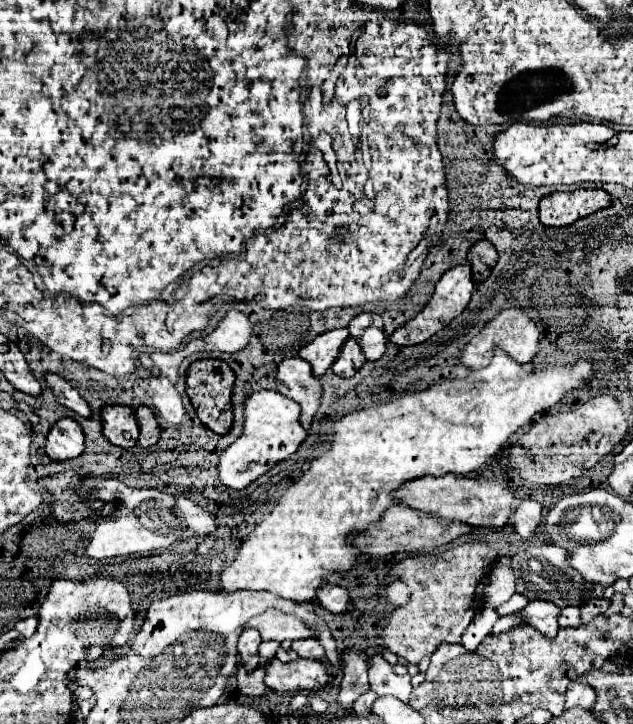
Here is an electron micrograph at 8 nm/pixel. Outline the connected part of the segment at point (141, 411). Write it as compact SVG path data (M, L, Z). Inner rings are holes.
M138 406L138 408L134 410L134 416L136 416L138 428L140 428L138 446L150 448L150 446L156 444L158 438L160 438L160 426L158 426L158 422L156 422L156 416L154 416L154 412L152 412L148 406Z

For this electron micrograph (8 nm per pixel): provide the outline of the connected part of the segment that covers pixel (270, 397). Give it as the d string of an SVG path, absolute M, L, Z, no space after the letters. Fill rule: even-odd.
M260 390L246 396L242 434L236 438L236 442L226 446L218 454L220 482L228 488L242 490L258 476L268 472L274 464L292 456L298 450L298 444L304 442L304 438L308 436L308 430L300 426L298 416L300 416L300 406L276 390Z

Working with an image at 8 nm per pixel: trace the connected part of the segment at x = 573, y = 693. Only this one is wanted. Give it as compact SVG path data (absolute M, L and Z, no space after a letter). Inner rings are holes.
M584 678L572 682L566 690L566 708L592 708L596 702L596 694L594 694L594 688L584 682Z

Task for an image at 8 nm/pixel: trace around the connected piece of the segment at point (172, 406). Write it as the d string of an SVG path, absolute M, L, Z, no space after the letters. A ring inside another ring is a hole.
M152 374L150 376L150 382L148 382L148 396L152 400L152 406L154 406L154 412L170 422L170 424L180 424L184 420L184 404L182 404L182 398L180 394L176 392L176 388L168 382L166 376L156 376Z

